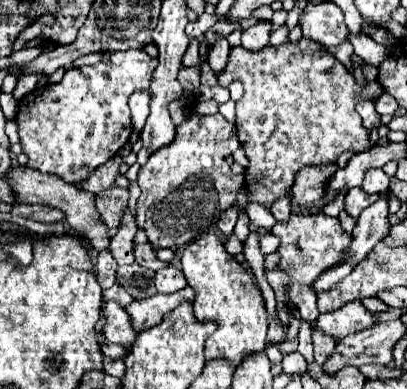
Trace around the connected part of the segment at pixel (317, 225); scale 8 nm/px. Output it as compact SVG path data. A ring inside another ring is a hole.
M322 211L316 215L290 215L288 221L276 223L272 227L272 235L276 235L280 239L278 269L290 277L290 283L286 289L286 299L288 299L290 307L294 307L303 319L316 320L320 313L312 283L322 271L326 271L334 263L342 261L342 253L344 253L344 249L348 249L352 235L342 231L338 219L332 219L332 217L324 215Z

